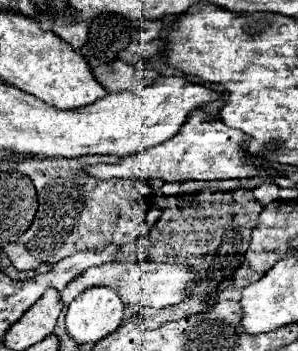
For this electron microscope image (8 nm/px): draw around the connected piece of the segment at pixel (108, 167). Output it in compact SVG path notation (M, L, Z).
M202 110L190 112L190 118L180 128L178 136L170 138L166 144L148 148L146 152L136 152L134 156L124 156L118 164L92 164L84 166L88 176L98 180L110 178L144 178L144 180L164 180L164 182L184 182L184 180L242 180L258 174L246 150L242 150L244 134L232 130L222 120L208 116Z

